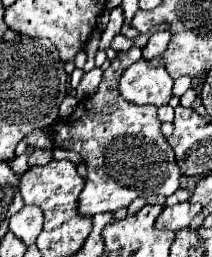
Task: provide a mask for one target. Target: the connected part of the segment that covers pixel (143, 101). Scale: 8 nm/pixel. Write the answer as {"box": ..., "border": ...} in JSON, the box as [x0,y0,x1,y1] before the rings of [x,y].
{"box":[119,58,173,105],"border":[[[141,58],[125,70],[119,81],[119,93],[135,105],[167,105],[173,97],[173,79],[165,67],[154,67]]]}

